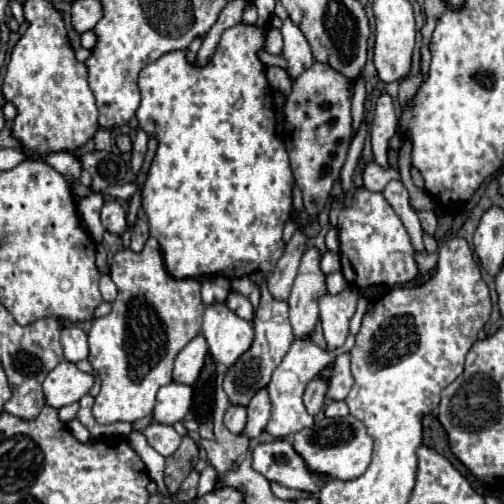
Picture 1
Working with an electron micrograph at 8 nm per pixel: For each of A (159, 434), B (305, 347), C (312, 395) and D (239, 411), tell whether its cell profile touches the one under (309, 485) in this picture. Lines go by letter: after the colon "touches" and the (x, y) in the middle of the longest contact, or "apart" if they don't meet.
A: apart
B: touches (282, 438)
C: apart
D: apart

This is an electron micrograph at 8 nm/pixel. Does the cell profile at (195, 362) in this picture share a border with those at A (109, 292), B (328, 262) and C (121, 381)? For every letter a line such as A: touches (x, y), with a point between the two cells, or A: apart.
A: apart
B: apart
C: touches (178, 353)

